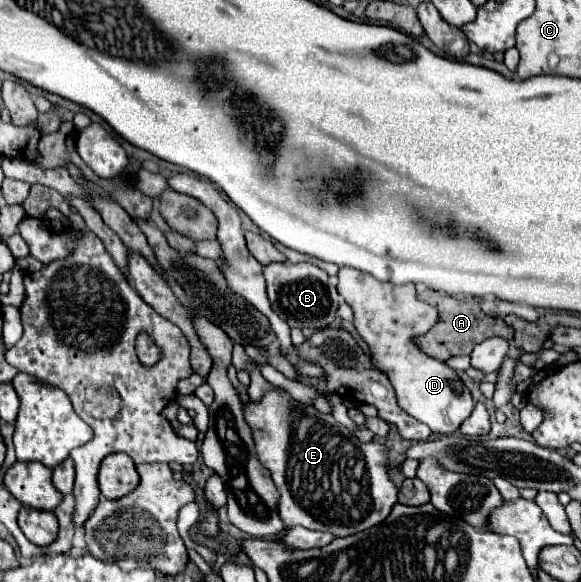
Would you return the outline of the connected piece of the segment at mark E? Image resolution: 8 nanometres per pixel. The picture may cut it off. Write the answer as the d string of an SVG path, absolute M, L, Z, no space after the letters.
M280 386L264 392L258 402L244 402L244 418L252 428L260 464L272 472L286 528L304 526L342 538L388 518L398 488L390 478L386 446L372 440L360 444L356 434L338 424L332 414L298 404Z

